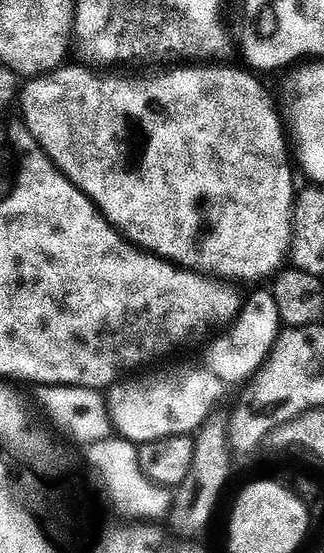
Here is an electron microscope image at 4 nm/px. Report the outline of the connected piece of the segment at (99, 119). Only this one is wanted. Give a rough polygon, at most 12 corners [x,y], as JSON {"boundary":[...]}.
{"boundary":[[258,75],[28,79],[31,136],[123,237],[208,278],[284,267]]}

